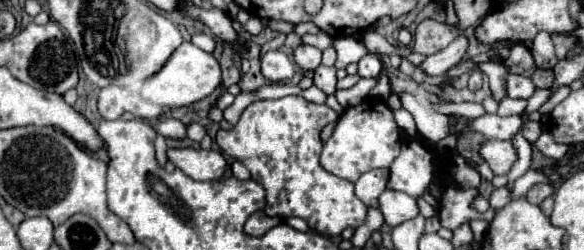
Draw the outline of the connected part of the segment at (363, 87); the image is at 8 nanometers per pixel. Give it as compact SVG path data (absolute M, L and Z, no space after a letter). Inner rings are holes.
M377 76L377 78L359 80L359 82L357 82L353 88L349 88L349 90L337 90L335 98L337 98L337 102L339 102L343 108L349 108L349 106L361 104L361 102L369 96L371 88L373 88L377 82L379 82L379 76Z

